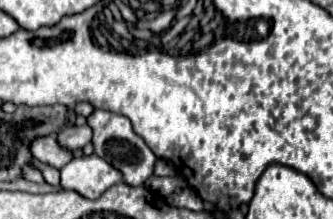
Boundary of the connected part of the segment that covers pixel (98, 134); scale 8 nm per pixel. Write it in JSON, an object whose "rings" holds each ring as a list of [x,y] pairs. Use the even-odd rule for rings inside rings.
{"rings":[[[94,109],[92,115],[86,119],[86,123],[92,129],[92,145],[94,145],[94,153],[102,159],[106,159],[110,165],[114,165],[116,169],[122,171],[124,181],[128,185],[144,185],[144,181],[152,175],[156,157],[150,151],[150,147],[142,141],[142,137],[138,137],[132,131],[132,125],[126,117],[118,115],[118,113],[110,113],[104,109]]]}

